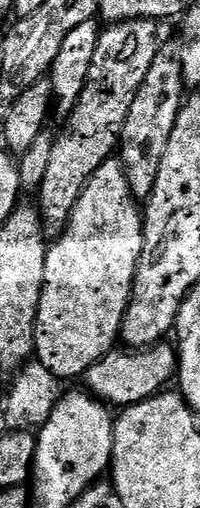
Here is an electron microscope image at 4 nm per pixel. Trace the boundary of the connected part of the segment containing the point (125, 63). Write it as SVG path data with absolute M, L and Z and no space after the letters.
M131 19L101 30L86 85L72 114L67 116L65 123L68 124L55 136L46 175L38 190L40 224L49 240L59 239L68 228L70 213L74 213L74 205L78 205L82 189L86 189L96 170L117 154L130 105L134 105L134 97L142 81L146 81L146 72L162 46L160 31L156 27L159 26L155 19Z

